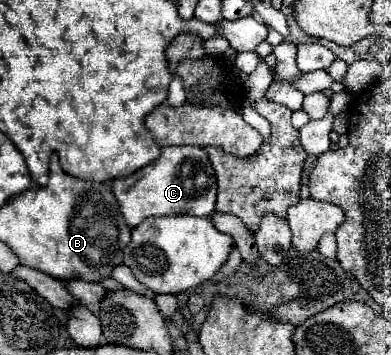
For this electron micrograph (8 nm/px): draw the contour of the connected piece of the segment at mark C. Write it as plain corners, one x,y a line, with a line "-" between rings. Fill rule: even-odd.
166,146
160,150
156,162
146,164
130,176
114,178
112,192
120,204
122,216
130,228
138,226
150,216
210,216
216,204
216,178
208,154
198,146

